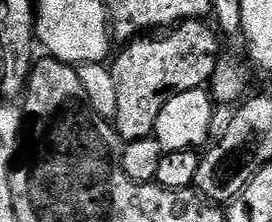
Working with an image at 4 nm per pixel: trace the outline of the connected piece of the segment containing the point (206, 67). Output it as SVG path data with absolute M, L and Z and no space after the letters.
M184 20L162 34L144 34L130 41L119 57L114 57L115 64L110 65L113 83L117 85L117 114L113 127L120 141L152 135L157 114L161 114L169 98L185 94L185 90L207 86L219 64L220 40L216 29L208 24L203 20Z

